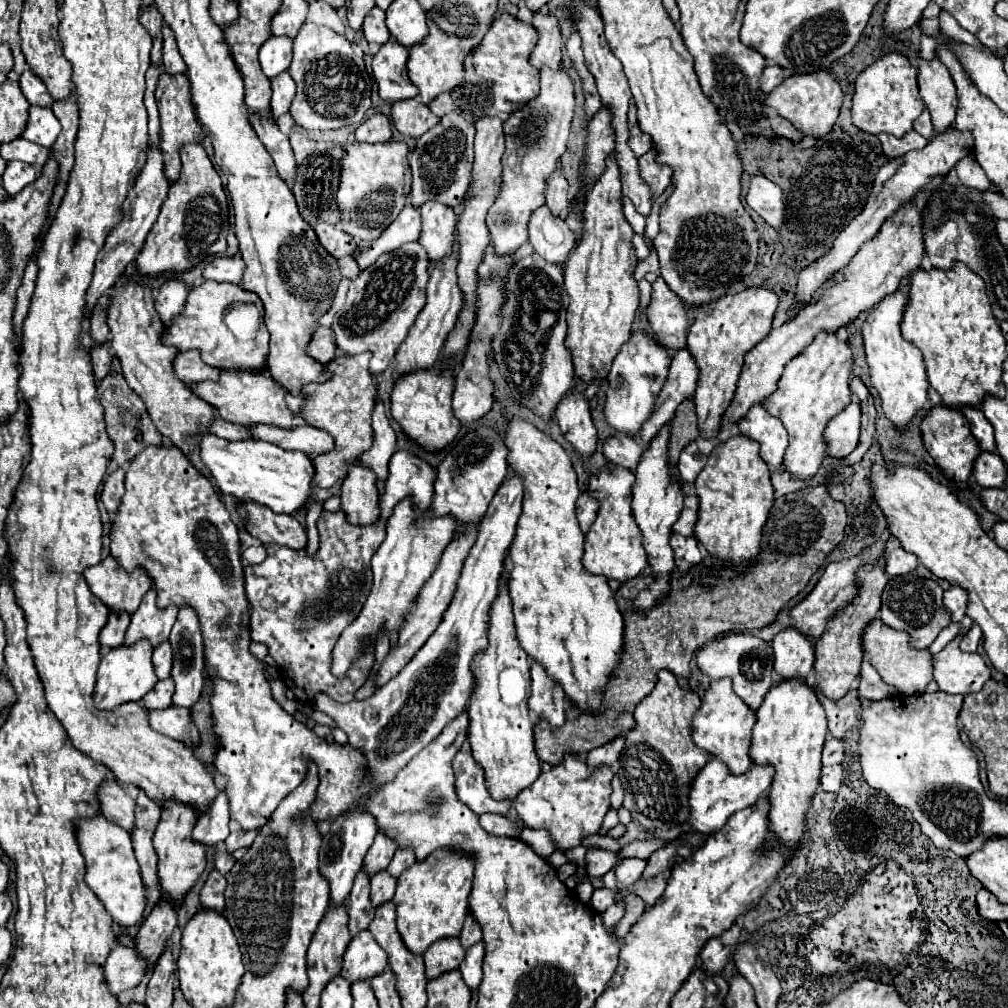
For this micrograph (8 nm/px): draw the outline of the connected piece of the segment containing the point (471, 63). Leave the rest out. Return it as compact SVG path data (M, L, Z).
M502 13L482 39L482 43L464 61L466 75L458 89L452 91L462 111L478 117L500 117L506 119L514 109L524 107L540 91L540 71L530 65L530 53L538 43L538 31L508 13Z

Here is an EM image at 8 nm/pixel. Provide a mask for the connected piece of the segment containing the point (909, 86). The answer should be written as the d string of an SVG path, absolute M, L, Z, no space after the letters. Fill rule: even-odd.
M888 53L870 67L866 67L854 83L852 99L854 125L870 135L890 133L894 137L902 137L906 131L910 131L914 119L924 111L924 103L920 103L918 95L916 75L918 69L912 67L902 53Z

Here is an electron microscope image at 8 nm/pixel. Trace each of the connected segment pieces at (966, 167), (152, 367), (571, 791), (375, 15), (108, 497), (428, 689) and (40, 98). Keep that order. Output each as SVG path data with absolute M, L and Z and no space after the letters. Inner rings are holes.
M964 157L964 159L956 165L956 173L958 173L960 181L966 183L968 187L982 187L982 189L988 189L988 187L990 187L988 177L984 175L982 167L980 167L972 157Z
M178 279L168 281L160 289L160 295L156 299L156 309L154 309L152 293L144 285L136 285L132 281L128 283L118 281L110 289L110 293L112 293L112 303L108 305L108 327L112 333L110 343L114 347L116 357L122 363L124 379L146 403L148 413L154 425L158 427L158 431L164 437L168 437L178 449L182 449L184 455L192 461L192 465L210 479L210 471L202 465L200 459L200 439L210 433L210 425L216 419L218 411L216 407L210 407L210 403L194 395L194 391L174 375L174 359L180 351L162 341L166 327L170 327L172 319L184 311L188 297L184 283ZM156 311L160 317L156 315Z
M618 737L612 743L606 743L604 747L592 749L586 755L586 763L582 763L578 755L568 755L564 763L554 765L548 773L540 773L540 777L532 785L522 789L514 799L518 817L530 829L546 829L560 851L578 847L586 837L598 835L602 827L602 819L610 809L610 793L612 793L610 779L614 773L606 767L618 761L622 749L624 749L624 739Z
M374 7L366 19L364 19L364 25L362 25L362 33L366 37L368 43L378 43L378 45L384 45L388 39L390 39L390 31L386 27L386 13L378 7Z
M118 469L116 473L112 473L106 483L104 483L104 491L100 495L104 507L108 509L110 517L116 517L118 513L118 507L120 507L120 501L122 501L122 495L124 495L124 469Z
M514 475L500 485L480 521L478 539L464 561L452 607L448 607L440 627L430 635L424 647L394 679L378 687L366 701L350 701L342 705L324 693L314 697L312 707L328 713L348 735L348 743L364 753L372 787L382 787L384 783L394 781L400 767L420 753L448 721L466 709L468 691L472 691L470 661L486 643L484 629L488 625L488 609L498 593L498 577L504 567L506 549L514 539L516 523L522 513L522 499L524 481L520 475Z
M26 69L20 75L20 87L22 87L22 93L26 95L26 99L30 101L30 105L52 107L52 103L54 103L52 95L48 93L46 85L38 79L38 75L34 75L30 69Z

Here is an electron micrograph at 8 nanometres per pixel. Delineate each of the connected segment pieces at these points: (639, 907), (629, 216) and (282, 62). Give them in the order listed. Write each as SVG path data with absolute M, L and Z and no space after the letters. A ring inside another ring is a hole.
M620 893L618 895L618 899L620 897L626 897L626 915L624 915L624 919L616 925L616 935L620 937L620 939L624 939L624 935L628 933L628 929L638 921L638 917L644 913L644 909L646 909L646 903L640 899L640 897L630 897L628 893Z
M624 199L624 215L626 215L626 221L632 225L634 233L642 235L642 237L644 237L644 241L646 241L646 245L652 249L652 247L654 247L654 243L652 243L652 239L648 239L648 237L646 237L646 217L644 217L644 215L640 215L640 213L636 211L636 207L632 207L630 199Z
M272 35L262 47L260 47L260 65L266 77L276 77L278 73L286 71L290 67L292 59L292 39L286 35Z

